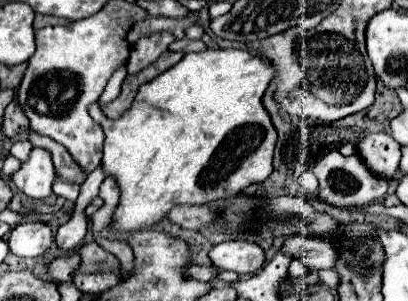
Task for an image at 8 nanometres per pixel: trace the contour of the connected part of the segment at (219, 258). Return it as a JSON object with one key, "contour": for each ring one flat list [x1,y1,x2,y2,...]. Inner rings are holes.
{"contour":[[226,240,210,250,212,264,220,270,232,270,236,274,254,274,264,266,264,250,256,242]]}

